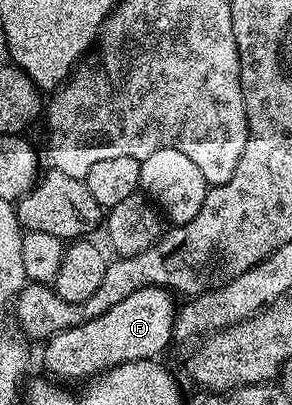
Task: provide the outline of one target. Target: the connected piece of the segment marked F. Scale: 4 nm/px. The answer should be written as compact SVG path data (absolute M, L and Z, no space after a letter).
M167 288L135 290L135 294L123 298L123 302L111 306L107 314L99 314L99 318L91 318L91 322L83 326L75 326L49 337L43 344L45 368L50 372L48 375L58 376L53 377L58 381L85 382L120 364L160 357L160 352L173 340L173 323L178 309L173 300L174 293Z

